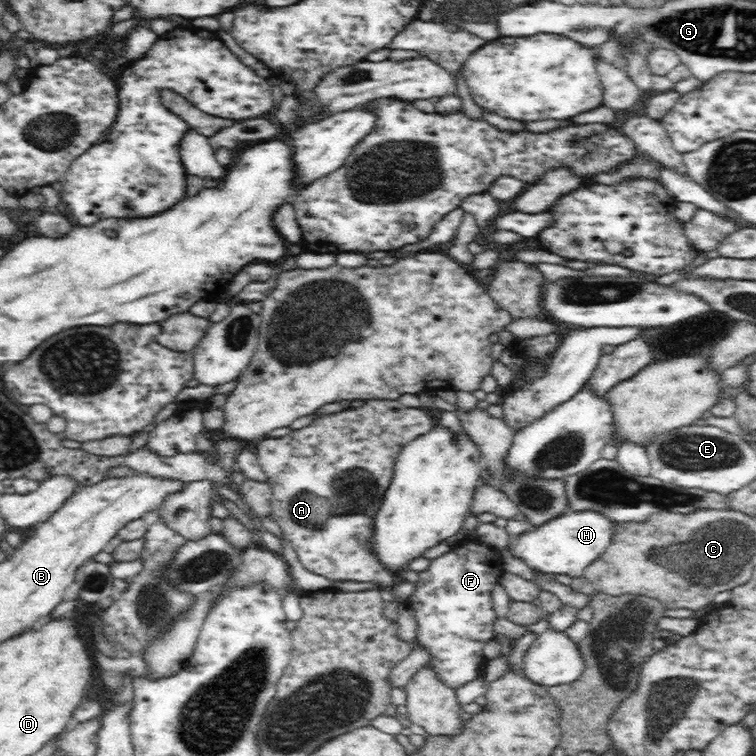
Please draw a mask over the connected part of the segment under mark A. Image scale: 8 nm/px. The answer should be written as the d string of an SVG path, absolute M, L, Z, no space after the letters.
M369 400L360 407L348 408L339 413L328 413L327 415L318 416L312 421L312 424L301 429L292 429L292 431L284 437L274 439L263 439L256 448L257 458L262 467L262 472L266 473L267 482L273 490L273 495L270 500L270 515L274 522L278 523L278 530L283 530L284 537L290 541L292 548L295 550L302 566L313 572L328 578L328 580L354 580L354 582L371 582L378 585L381 589L391 589L394 585L401 582L401 580L394 576L394 573L386 572L384 568L378 566L378 561L370 556L367 548L370 543L370 534L372 527L372 518L378 510L381 499L384 498L386 489L390 486L393 477L393 470L395 462L402 450L407 445L412 444L418 438L426 436L426 434L433 432L438 428L438 424L430 418L422 408L406 407L399 401L395 400Z

